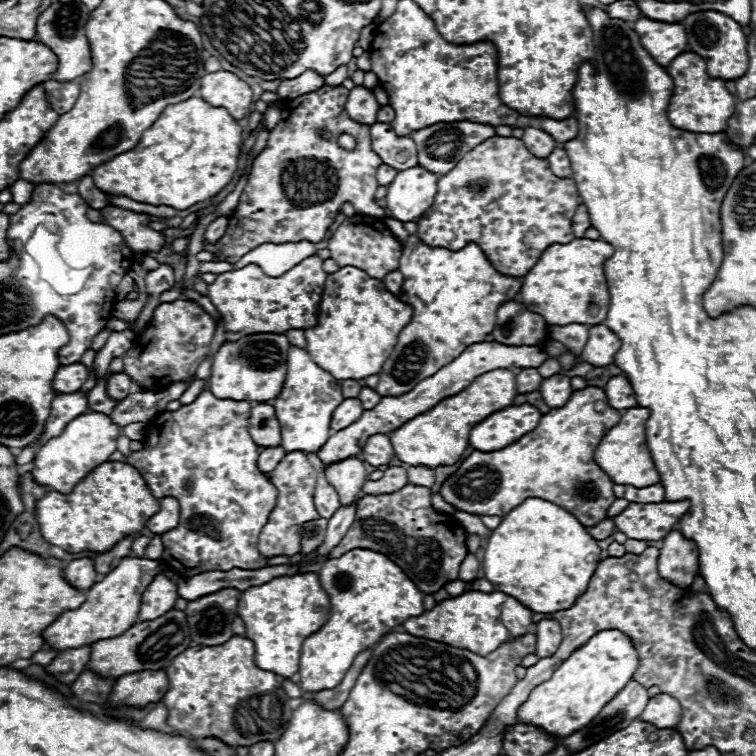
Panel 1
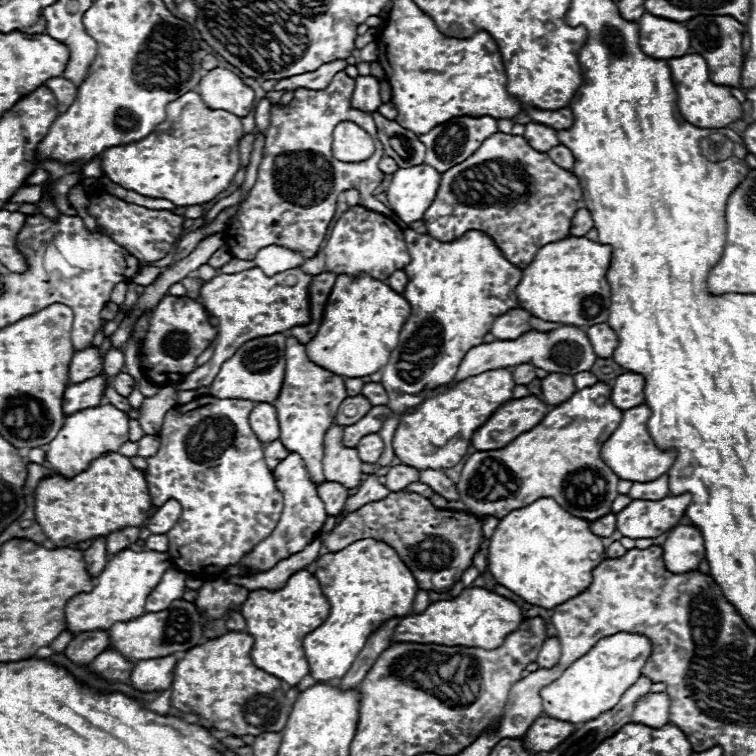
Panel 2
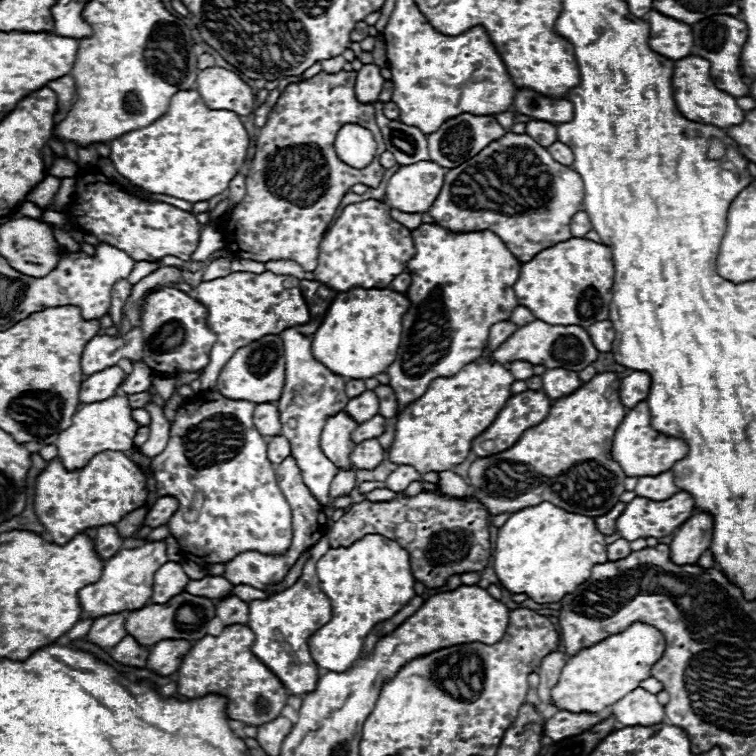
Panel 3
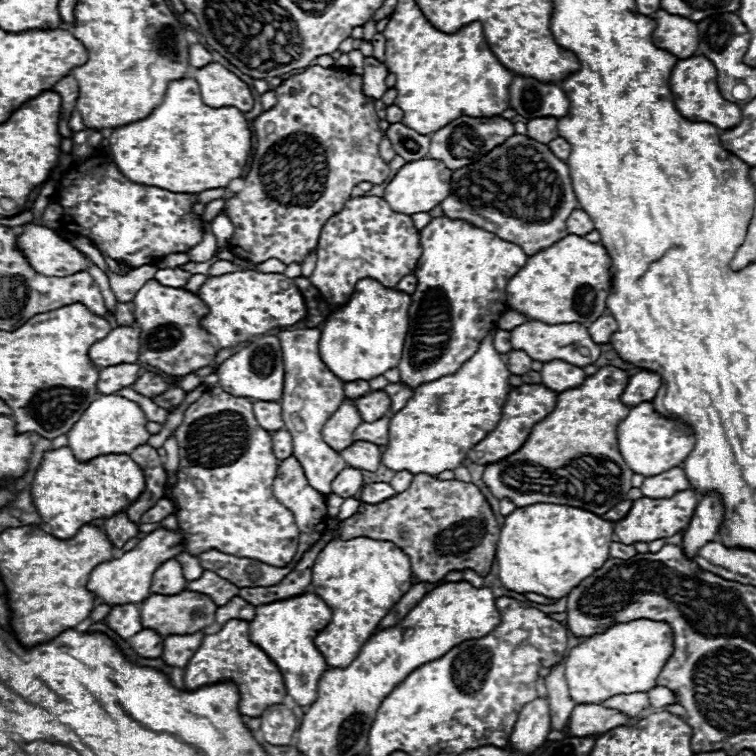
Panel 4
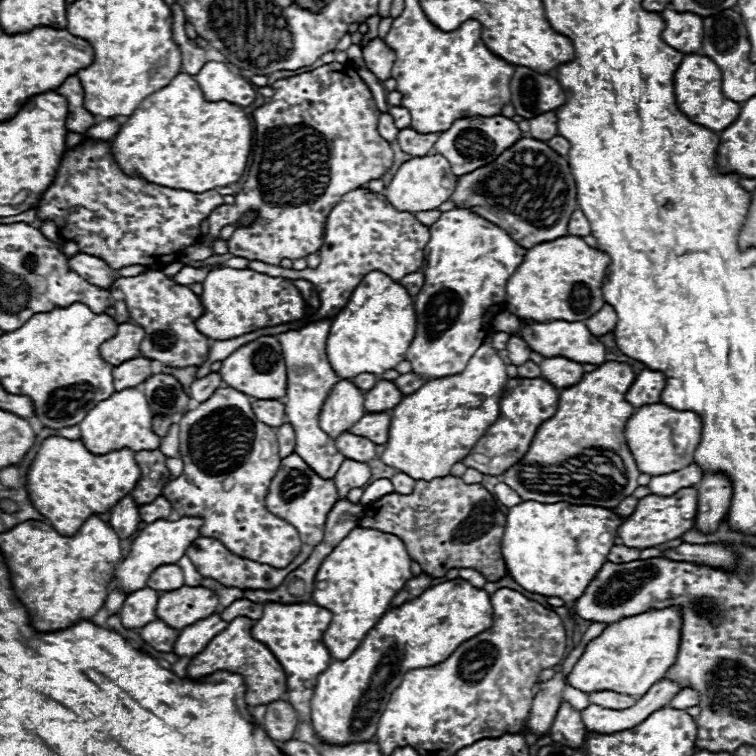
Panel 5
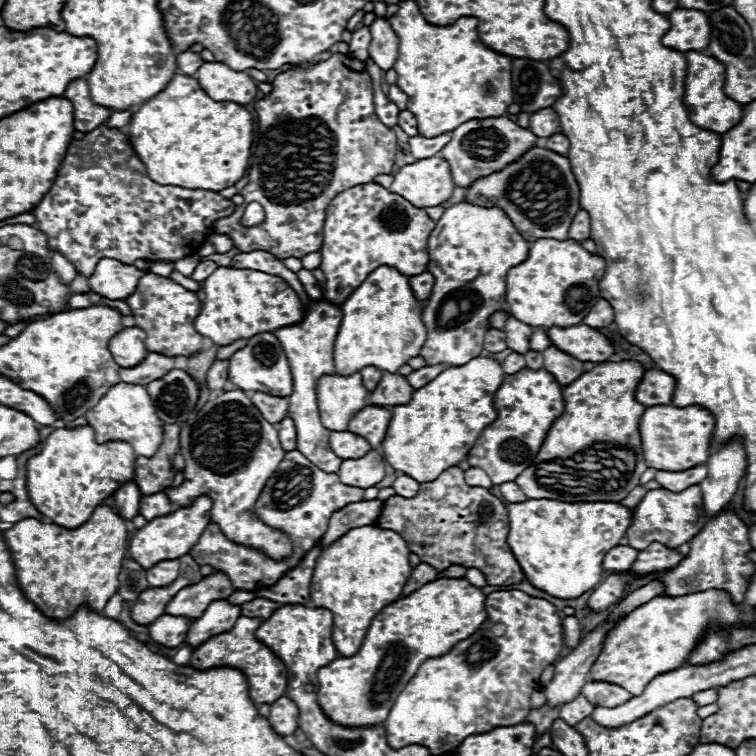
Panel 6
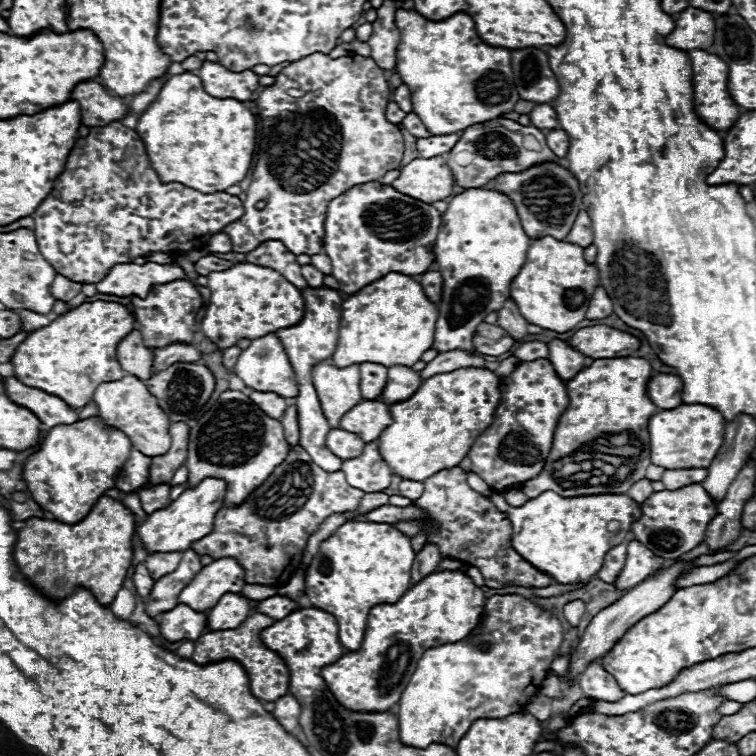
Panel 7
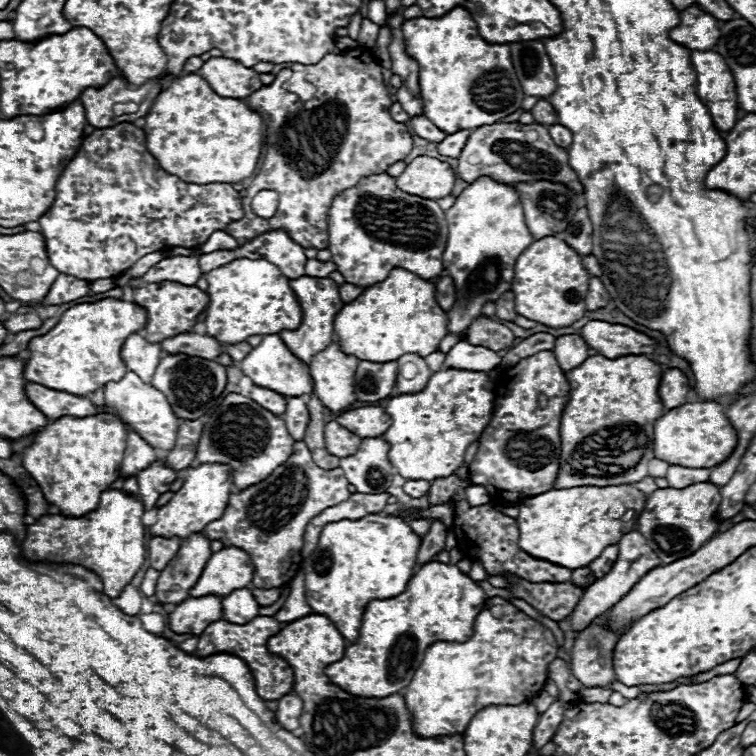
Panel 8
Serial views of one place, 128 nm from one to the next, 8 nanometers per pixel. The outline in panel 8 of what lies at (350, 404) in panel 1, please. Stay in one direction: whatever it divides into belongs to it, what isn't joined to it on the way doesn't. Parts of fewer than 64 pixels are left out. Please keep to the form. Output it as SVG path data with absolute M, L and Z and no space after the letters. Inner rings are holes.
M404 354L398 358L398 380L396 390L398 394L404 392L420 392L424 384L428 382L428 376L432 376L432 370L428 368L426 360L416 354Z

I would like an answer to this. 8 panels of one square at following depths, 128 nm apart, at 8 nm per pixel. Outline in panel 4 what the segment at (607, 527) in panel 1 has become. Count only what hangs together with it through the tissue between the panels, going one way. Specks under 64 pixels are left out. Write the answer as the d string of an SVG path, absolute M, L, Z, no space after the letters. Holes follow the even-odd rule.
M624 500L624 502L616 504L616 508L612 508L612 512L604 514L604 520L610 520L610 522L622 520L628 514L628 508L632 508L632 500Z

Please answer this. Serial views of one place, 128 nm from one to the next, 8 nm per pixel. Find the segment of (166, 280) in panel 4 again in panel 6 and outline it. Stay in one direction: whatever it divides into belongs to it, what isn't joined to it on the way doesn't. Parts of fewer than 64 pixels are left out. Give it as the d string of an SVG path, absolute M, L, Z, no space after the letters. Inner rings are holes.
M244 252L232 258L232 268L260 268L260 272L272 272L276 276L284 276L284 280L288 280L288 284L292 284L292 288L296 288L296 294L300 296L304 310L306 311L310 303L308 294L304 292L304 286L300 284L296 272L288 270L284 266L284 260L276 258L270 252ZM204 260L204 262L200 262L200 264L196 266L196 270L194 270L194 274L192 274L190 278L202 282L202 280L206 280L206 278L216 270L216 268L218 268L218 266L216 266L212 260Z

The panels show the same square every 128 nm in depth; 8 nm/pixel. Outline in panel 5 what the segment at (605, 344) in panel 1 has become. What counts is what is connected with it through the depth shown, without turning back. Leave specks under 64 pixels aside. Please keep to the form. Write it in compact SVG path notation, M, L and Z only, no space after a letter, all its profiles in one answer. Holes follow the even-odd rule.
M604 304L600 308L600 312L596 312L596 316L590 316L584 324L588 326L588 330L594 336L604 336L604 334L612 332L616 326L616 310L610 304Z

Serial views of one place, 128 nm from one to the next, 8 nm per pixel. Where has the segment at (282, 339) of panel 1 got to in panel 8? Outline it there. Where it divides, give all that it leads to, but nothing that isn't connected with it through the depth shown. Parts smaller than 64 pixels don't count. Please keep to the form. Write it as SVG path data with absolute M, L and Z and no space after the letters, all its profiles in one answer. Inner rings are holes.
M278 334L264 336L262 342L256 348L252 348L252 352L242 360L240 368L248 378L252 378L252 382L256 386L270 388L282 396L306 396L306 394L314 392L314 380L308 372L308 366L290 352L290 348L282 342L282 338Z

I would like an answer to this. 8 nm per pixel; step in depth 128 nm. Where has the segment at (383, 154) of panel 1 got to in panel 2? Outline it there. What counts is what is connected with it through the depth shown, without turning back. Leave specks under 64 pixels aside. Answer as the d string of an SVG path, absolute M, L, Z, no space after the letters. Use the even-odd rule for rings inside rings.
M378 110L372 116L376 120L378 140L382 142L386 156L392 156L400 168L410 168L424 162L426 148L418 134L402 128L394 120L384 118Z

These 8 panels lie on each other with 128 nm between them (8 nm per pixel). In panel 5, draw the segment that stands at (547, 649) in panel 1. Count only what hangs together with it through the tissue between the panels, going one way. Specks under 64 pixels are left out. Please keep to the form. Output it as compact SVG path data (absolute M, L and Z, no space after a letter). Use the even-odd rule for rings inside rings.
M562 702L548 734L554 742L576 750L576 748L584 746L586 726L582 722L582 716L576 710L572 710L566 702Z

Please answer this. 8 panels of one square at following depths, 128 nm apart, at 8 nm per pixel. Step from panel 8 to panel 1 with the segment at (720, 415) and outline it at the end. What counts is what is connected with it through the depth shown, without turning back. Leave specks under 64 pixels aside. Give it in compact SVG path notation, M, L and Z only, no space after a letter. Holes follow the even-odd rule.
M628 408L620 422L610 428L604 436L604 440L598 444L596 452L594 452L594 460L596 464L600 464L600 468L604 472L608 472L608 476L612 476L614 484L630 484L636 488L644 488L648 484L658 484L660 482L660 474L654 466L654 460L650 456L648 444L646 444L646 434L644 434L644 424L650 416L648 408Z

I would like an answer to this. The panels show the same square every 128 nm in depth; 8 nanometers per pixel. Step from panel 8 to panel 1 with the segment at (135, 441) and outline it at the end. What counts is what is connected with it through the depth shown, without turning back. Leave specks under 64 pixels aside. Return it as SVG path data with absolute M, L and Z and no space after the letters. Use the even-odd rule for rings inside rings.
M84 556L80 560L72 560L64 568L64 576L72 586L76 586L80 590L88 590L98 580L98 572L94 568L94 560L88 558L88 556Z

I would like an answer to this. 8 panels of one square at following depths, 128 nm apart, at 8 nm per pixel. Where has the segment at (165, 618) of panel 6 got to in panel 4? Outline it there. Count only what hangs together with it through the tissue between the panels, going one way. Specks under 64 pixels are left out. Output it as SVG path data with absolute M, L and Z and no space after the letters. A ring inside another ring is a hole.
M140 630L136 636L130 638L130 644L136 654L146 656L146 658L160 658L164 650L164 636L160 636L154 630Z

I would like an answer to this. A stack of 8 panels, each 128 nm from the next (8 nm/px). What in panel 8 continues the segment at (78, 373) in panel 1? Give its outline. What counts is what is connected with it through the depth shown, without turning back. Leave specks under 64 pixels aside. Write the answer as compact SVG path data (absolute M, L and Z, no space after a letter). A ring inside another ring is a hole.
M132 334L126 338L126 342L122 344L122 360L126 364L128 370L136 372L140 376L140 380L144 380L146 384L152 380L156 366L160 364L162 358L162 348L160 344L152 344L146 338L142 338L140 334Z

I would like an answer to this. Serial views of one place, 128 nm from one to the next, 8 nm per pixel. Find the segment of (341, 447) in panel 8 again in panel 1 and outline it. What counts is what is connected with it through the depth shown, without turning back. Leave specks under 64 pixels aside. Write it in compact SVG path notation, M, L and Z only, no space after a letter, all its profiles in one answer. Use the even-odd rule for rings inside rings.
M374 434L366 440L362 460L366 460L368 464L382 466L382 464L388 464L392 456L394 456L394 450L388 440L388 434Z

